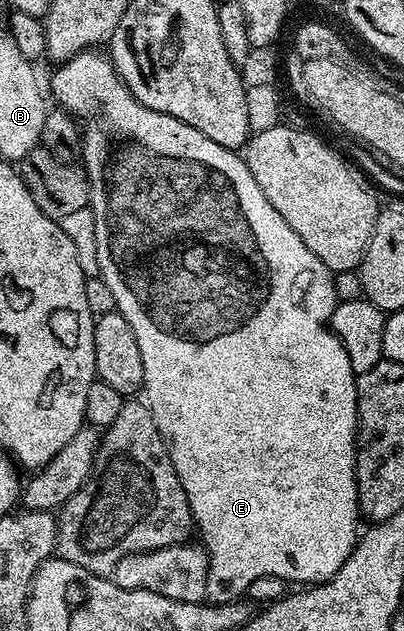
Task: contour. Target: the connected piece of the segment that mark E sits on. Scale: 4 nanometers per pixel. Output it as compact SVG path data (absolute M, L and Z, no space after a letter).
M97 50L80 52L78 56L72 56L70 60L54 67L57 69L54 70L53 77L49 80L49 86L47 82L47 88L49 92L53 91L54 98L61 103L58 105L63 106L64 111L68 112L70 116L79 118L83 125L79 160L83 165L85 177L89 180L89 207L95 214L95 250L99 250L100 277L107 282L107 286L111 286L111 294L115 294L117 311L123 318L127 318L127 322L131 322L131 330L135 330L135 342L139 342L139 355L143 357L143 382L145 383L143 400L148 404L151 414L155 418L155 426L167 446L171 466L175 466L175 474L187 494L187 502L189 509L193 512L196 531L198 533L201 531L199 540L205 553L209 556L205 600L211 604L231 604L234 600L242 599L248 593L251 582L255 582L255 578L260 576L274 576L292 583L294 580L297 583L294 585L297 586L323 584L345 565L359 539L359 527L357 528L357 520L359 521L357 507L357 376L351 370L351 362L347 362L347 350L343 350L343 342L339 342L339 338L329 327L331 314L339 303L333 285L334 273L330 272L327 266L323 266L323 262L319 262L319 258L315 258L315 254L311 254L311 250L307 250L307 246L303 246L303 238L299 238L299 234L295 234L295 230L291 230L291 226L287 226L287 222L283 222L283 214L279 214L279 210L275 210L275 206L271 206L271 202L267 202L267 194L263 194L263 190L259 190L259 182L255 182L255 178L251 178L251 170L234 149L219 146L219 142L211 142L211 138L207 138L207 134L199 134L199 130L187 126L187 122L179 122L179 118L171 118L166 112L156 112L143 107L130 94L129 87L122 82L121 75L115 70L113 61L109 59L108 55L101 53L100 56L99 53L100 51Z

